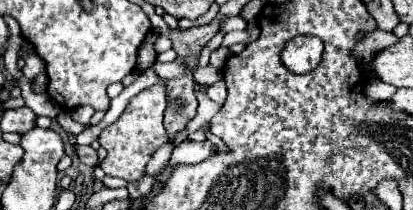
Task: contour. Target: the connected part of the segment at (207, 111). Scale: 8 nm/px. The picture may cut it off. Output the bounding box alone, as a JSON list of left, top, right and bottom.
[176,90,220,140]

